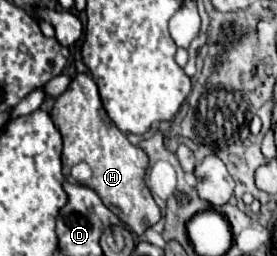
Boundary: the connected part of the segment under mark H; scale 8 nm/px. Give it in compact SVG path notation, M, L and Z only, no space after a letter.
M86 73L76 75L68 85L68 89L62 95L58 95L50 115L54 125L62 133L62 141L64 141L62 167L68 179L70 179L70 169L76 163L80 161L88 163L92 169L92 177L84 185L94 189L102 197L104 205L114 215L118 215L138 237L144 235L148 227L160 221L160 209L152 199L150 189L144 183L148 155L140 147L132 145L128 137L112 123L112 119L102 107L98 87L90 75Z

